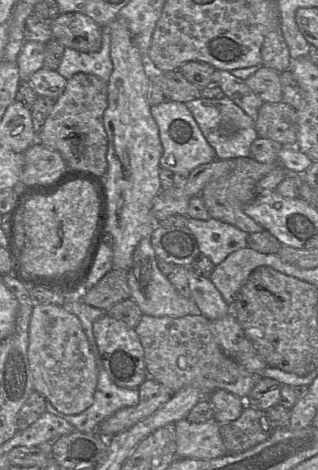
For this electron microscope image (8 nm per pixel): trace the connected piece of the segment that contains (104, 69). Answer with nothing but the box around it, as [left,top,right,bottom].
[56,30,113,83]

